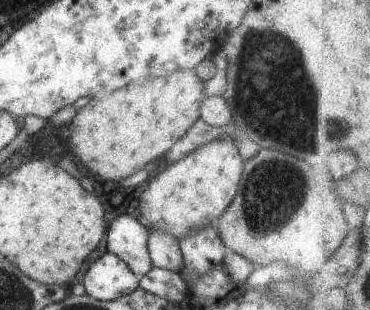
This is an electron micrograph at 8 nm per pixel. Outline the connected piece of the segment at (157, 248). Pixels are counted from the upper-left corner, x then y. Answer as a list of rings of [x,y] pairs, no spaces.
[[[145,227],[149,232],[148,250],[154,267],[179,272],[184,265],[180,241],[167,232]]]

